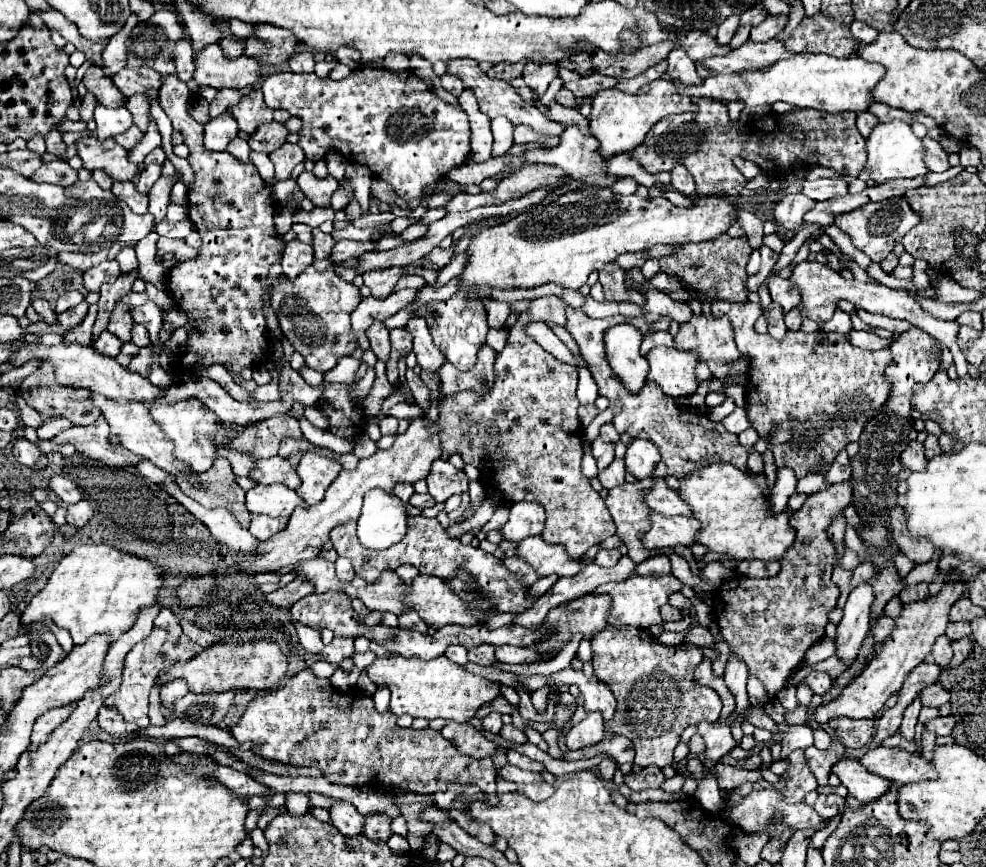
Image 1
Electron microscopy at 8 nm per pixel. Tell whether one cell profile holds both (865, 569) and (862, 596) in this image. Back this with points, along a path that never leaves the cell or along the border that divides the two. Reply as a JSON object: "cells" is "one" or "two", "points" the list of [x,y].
{"cells":"two","points":[[843,608],[845,608],[845,604],[849,599],[849,594],[851,594],[851,592],[861,582],[867,581]]}

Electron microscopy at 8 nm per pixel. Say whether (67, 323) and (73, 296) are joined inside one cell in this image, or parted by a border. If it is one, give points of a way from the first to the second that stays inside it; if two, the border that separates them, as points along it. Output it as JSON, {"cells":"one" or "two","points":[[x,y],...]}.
{"cells":"two","points":[[58,315],[62,314],[63,312],[66,312],[67,310],[70,310],[71,308],[74,308],[75,306],[78,306],[84,299]]}

